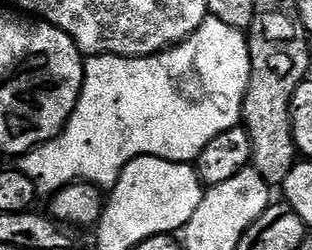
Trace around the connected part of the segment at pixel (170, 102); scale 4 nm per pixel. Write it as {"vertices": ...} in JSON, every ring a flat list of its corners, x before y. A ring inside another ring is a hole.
{"vertices":[[207,18,187,40,175,44,173,48,165,48,157,56,91,56,85,61,84,82,80,90,80,98,76,102,76,110,72,110,70,120,62,127,62,133,52,138,47,144,41,144,17,161,17,171,22,172,35,186,42,188,47,194,59,192,67,184,85,182,97,186,99,189,109,189,117,182,117,178,126,164,141,156,155,156,156,158,171,160,172,163,189,164,197,161,198,156,220,134,239,127,242,124,242,107,246,97,247,84,250,81,250,45,248,36,243,29,227,26,225,22]]}

